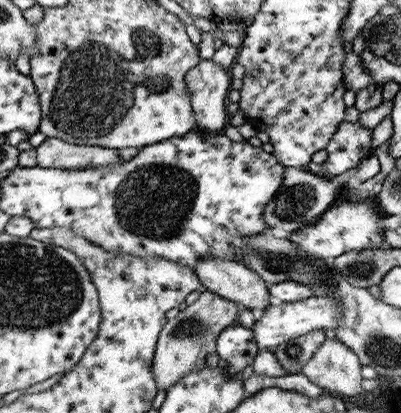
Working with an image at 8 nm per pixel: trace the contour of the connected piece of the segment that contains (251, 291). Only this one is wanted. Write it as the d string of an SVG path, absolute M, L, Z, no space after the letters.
M202 258L195 272L198 272L198 279L202 281L205 290L233 300L242 308L261 312L270 305L269 285L258 272L243 262Z

